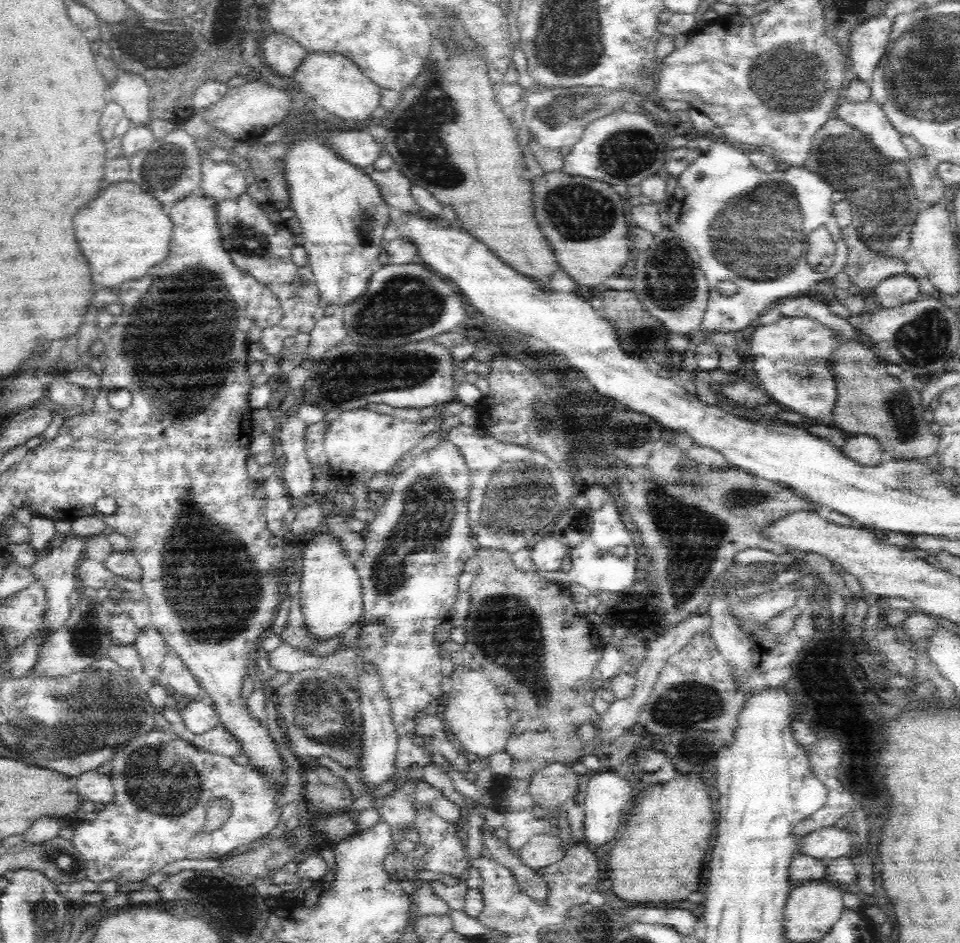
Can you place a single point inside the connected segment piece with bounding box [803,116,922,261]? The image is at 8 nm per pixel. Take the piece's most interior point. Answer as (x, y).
(884, 206)

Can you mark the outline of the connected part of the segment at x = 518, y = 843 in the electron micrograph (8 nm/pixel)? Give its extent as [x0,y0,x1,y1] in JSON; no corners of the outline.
[503,811,552,854]

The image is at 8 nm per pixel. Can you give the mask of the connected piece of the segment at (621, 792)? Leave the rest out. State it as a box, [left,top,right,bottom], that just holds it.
[579,769,633,852]

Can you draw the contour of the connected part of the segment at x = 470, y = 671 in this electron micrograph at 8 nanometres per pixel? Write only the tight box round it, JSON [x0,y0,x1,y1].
[441,667,511,759]

